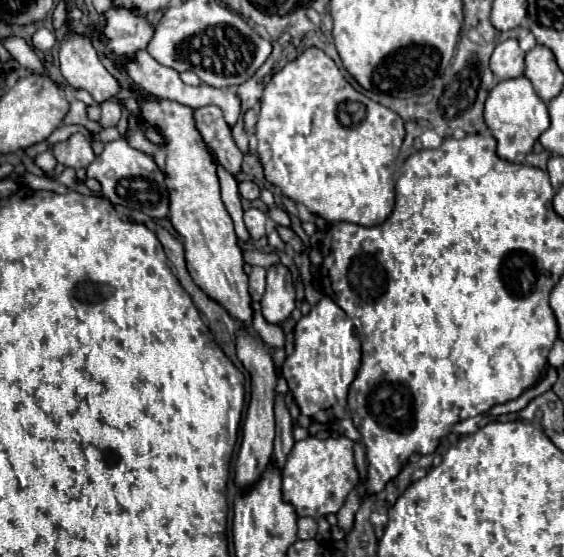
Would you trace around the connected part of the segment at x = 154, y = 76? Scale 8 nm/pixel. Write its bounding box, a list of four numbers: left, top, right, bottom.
[126,50,240,128]

